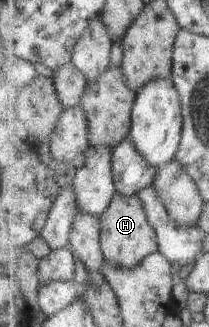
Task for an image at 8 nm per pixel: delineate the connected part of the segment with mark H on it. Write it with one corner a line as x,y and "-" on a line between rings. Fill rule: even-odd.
140,194
134,196
116,195
102,220
105,262
126,268
136,268
144,260
147,260
148,256
160,251
158,232
148,218
147,209

